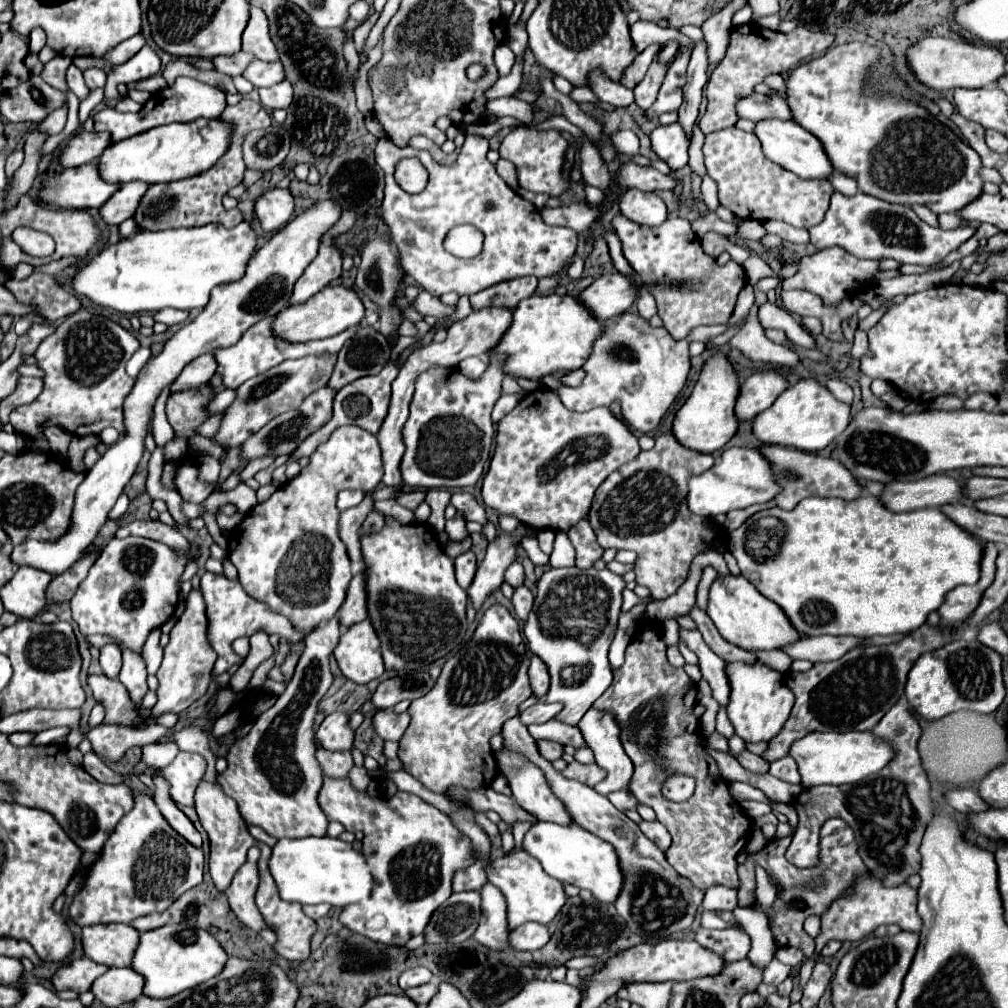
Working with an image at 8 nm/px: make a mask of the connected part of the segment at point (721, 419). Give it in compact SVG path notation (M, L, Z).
M723 354L711 356L703 366L703 372L693 388L693 394L675 414L673 436L677 438L677 442L701 454L711 454L723 448L731 440L731 436L737 432L737 418L733 414L737 394L739 394L739 380L731 364L727 362L727 358Z

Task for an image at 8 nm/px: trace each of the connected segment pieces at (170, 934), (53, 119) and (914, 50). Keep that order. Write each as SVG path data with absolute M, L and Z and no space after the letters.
M165 924L161 928L141 932L139 946L133 954L131 970L137 970L145 978L145 996L149 998L171 998L187 988L193 988L213 976L217 976L227 962L225 950L207 932L185 924Z
M67 104L61 106L61 110L55 110L53 114L49 114L49 118L45 118L41 122L41 130L45 134L53 136L53 134L59 134L65 128L65 122L67 122Z
M927 36L915 44L911 44L905 50L905 58L913 74L921 84L925 84L931 90L945 92L951 88L983 88L993 82L997 82L999 76L1003 76L1005 68L1005 56L991 46L977 46L965 40L953 40L953 38L937 38Z

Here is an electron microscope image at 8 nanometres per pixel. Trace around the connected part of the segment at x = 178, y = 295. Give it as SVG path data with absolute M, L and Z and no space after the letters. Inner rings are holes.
M245 220L237 224L233 230L227 230L221 224L207 224L199 228L177 228L163 232L143 230L91 256L85 264L77 268L69 286L77 296L85 296L97 306L111 308L123 314L155 312L161 308L181 308L181 310L205 308L209 302L209 294L215 286L243 276L245 266L253 252L255 252L255 232Z

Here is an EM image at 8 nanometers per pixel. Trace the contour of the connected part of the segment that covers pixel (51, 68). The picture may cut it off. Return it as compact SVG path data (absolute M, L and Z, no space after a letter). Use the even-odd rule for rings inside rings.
M55 56L51 62L45 64L45 68L43 68L43 72L41 72L41 78L43 78L49 86L53 86L53 88L61 90L63 94L67 94L65 70L69 68L71 62L73 62L73 60L67 58L67 56Z

